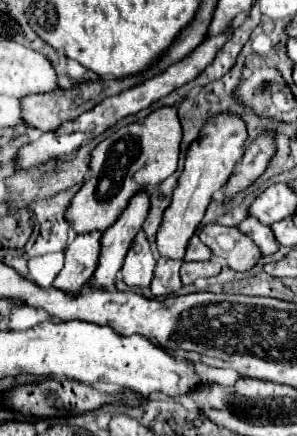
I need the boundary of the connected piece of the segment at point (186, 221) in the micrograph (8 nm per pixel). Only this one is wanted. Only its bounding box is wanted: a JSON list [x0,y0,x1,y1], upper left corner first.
[150,112,248,298]

